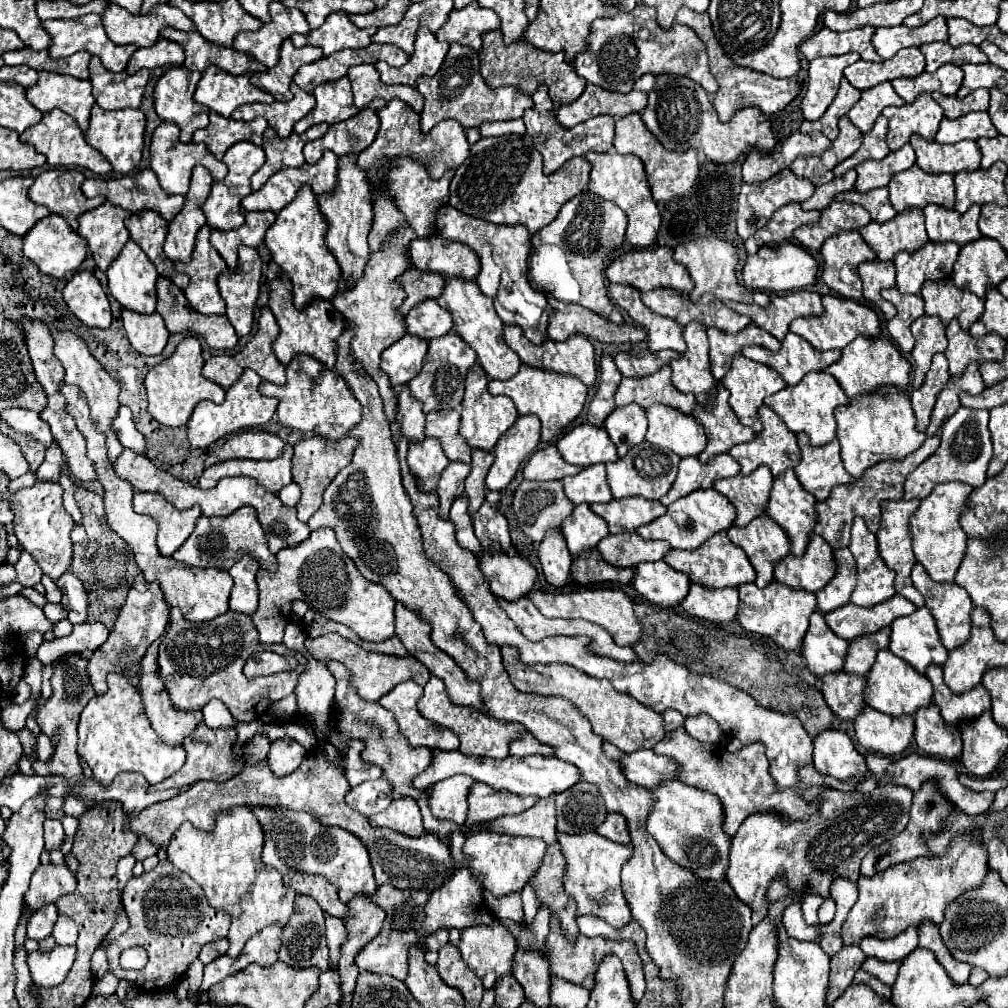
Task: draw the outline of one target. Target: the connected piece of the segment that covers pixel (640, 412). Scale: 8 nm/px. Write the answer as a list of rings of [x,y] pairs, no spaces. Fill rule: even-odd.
[[[627,404],[615,408],[615,412],[605,420],[605,430],[613,444],[617,446],[617,454],[625,456],[629,448],[641,444],[647,432],[645,410],[639,404]]]

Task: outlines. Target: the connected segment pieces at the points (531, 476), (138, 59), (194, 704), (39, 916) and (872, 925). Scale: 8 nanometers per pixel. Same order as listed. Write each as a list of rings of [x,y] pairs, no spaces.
[[[547,444],[547,448],[537,450],[523,468],[523,476],[527,480],[561,480],[565,476],[573,476],[581,472],[581,466],[573,466],[563,460],[555,444]]]
[[[159,38],[149,48],[137,48],[133,52],[125,72],[137,72],[141,68],[163,68],[163,66],[181,66],[183,64],[183,48],[177,42]]]
[[[171,608],[171,626],[159,648],[161,678],[169,688],[169,696],[173,704],[181,710],[193,710],[193,708],[201,710],[211,698],[221,698],[237,720],[251,722],[261,718],[267,712],[269,704],[289,696],[299,676],[295,670],[291,670],[291,672],[279,672],[271,676],[247,678],[243,674],[243,666],[247,658],[262,650],[272,650],[283,656],[293,654],[299,662],[295,670],[305,668],[305,658],[299,652],[293,652],[283,644],[273,644],[273,646],[261,644],[257,630],[251,622],[251,616],[247,614],[229,610],[223,616],[217,616],[209,622],[193,624],[183,618],[179,608]]]
[[[53,903],[41,908],[41,912],[35,912],[27,922],[27,938],[37,942],[45,940],[51,935],[58,916],[59,912]]]
[[[969,832],[955,834],[951,838],[949,850],[943,856],[915,858],[887,868],[885,872],[879,872],[871,878],[861,876],[857,880],[859,898],[851,908],[841,930],[843,944],[857,946],[865,936],[893,938],[899,932],[903,932],[909,924],[917,926],[925,920],[939,924],[947,904],[961,896],[961,892],[979,886],[987,872],[987,850],[985,846],[981,846],[981,834]]]

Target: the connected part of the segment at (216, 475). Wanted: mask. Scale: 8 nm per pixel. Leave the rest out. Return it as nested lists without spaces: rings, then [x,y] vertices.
[[[285,444],[283,454],[275,460],[229,460],[229,462],[219,462],[215,466],[205,468],[197,486],[207,490],[207,488],[213,488],[225,476],[251,476],[251,478],[257,480],[259,486],[277,494],[279,488],[283,488],[291,482],[291,458],[293,458],[293,446]]]

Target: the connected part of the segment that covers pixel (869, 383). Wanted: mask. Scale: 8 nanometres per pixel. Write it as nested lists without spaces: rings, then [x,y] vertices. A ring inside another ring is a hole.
[[[883,334],[875,336],[875,338],[857,336],[851,344],[847,344],[843,348],[841,358],[835,364],[831,364],[829,368],[825,368],[825,372],[833,374],[837,378],[837,382],[843,386],[845,394],[849,398],[853,398],[855,394],[873,392],[875,388],[881,388],[887,384],[907,388],[911,364],[903,358],[903,354],[895,348],[895,344],[887,336],[883,336]]]

